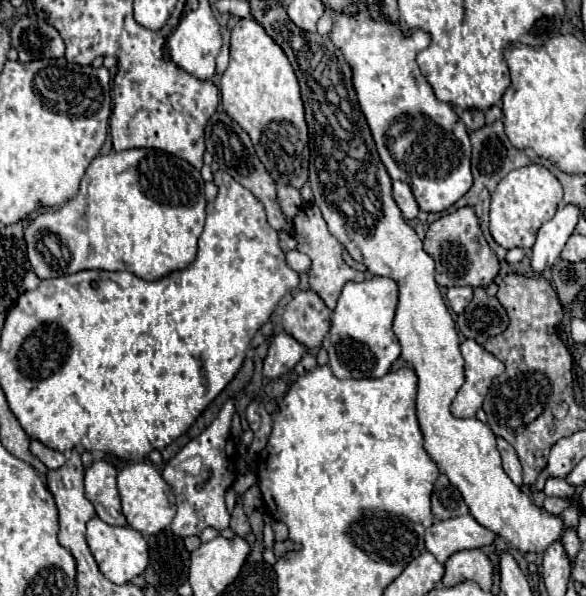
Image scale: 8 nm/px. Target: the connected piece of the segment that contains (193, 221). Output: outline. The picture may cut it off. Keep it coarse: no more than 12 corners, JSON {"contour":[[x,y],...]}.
{"contour":[[159,149],[97,155],[25,229],[39,279],[155,281],[195,259],[201,173]]}

